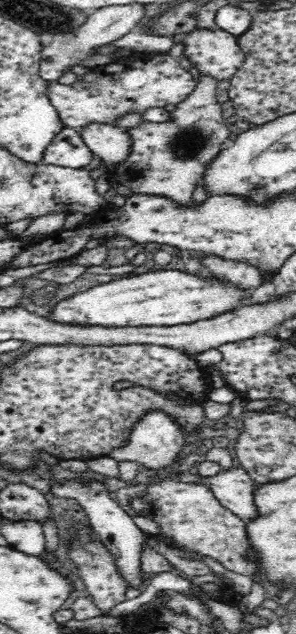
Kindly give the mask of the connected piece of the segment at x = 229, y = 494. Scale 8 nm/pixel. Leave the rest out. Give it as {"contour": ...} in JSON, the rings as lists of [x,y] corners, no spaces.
{"contour":[[[242,468],[221,471],[215,477],[201,477],[190,473],[179,473],[177,477],[181,482],[211,486],[211,492],[215,492],[215,497],[221,504],[245,521],[255,521],[261,515],[259,507],[255,505],[255,491],[259,489],[259,485]]]}

